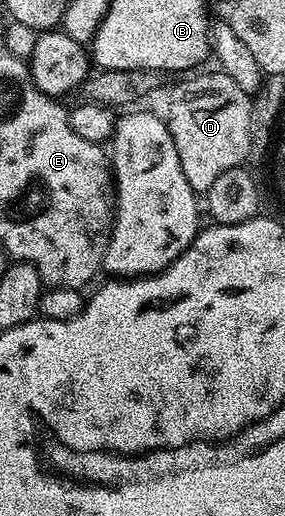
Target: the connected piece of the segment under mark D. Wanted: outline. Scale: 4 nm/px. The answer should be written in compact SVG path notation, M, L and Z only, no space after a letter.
M214 70L208 76L195 76L183 78L179 85L171 92L171 101L167 104L167 112L165 111L165 119L169 134L173 134L173 146L177 146L177 158L181 158L181 170L185 174L185 178L189 182L189 186L196 194L206 194L209 186L213 186L213 182L217 182L220 174L225 174L225 170L233 170L234 168L246 165L250 157L250 112L252 108L252 97L245 94L245 90L241 90L241 86L237 86L237 82L233 82L233 78L226 76L221 70Z

